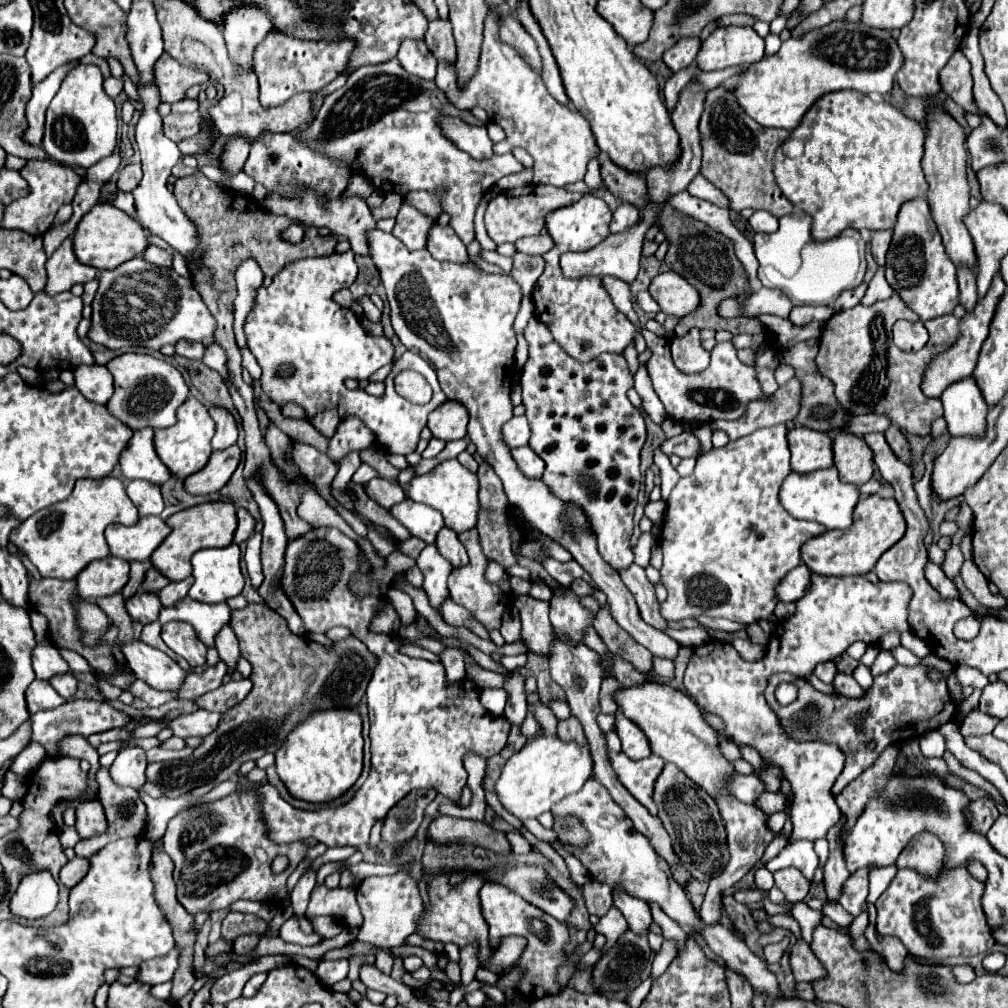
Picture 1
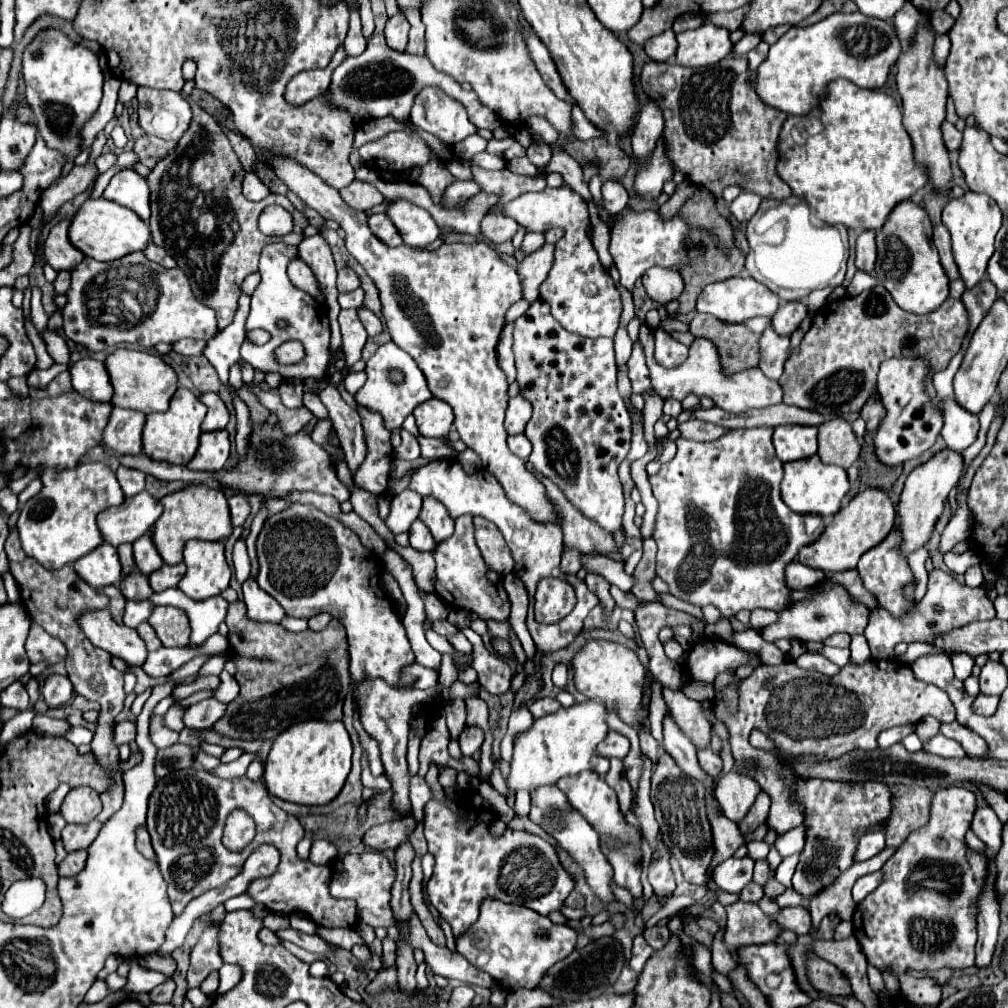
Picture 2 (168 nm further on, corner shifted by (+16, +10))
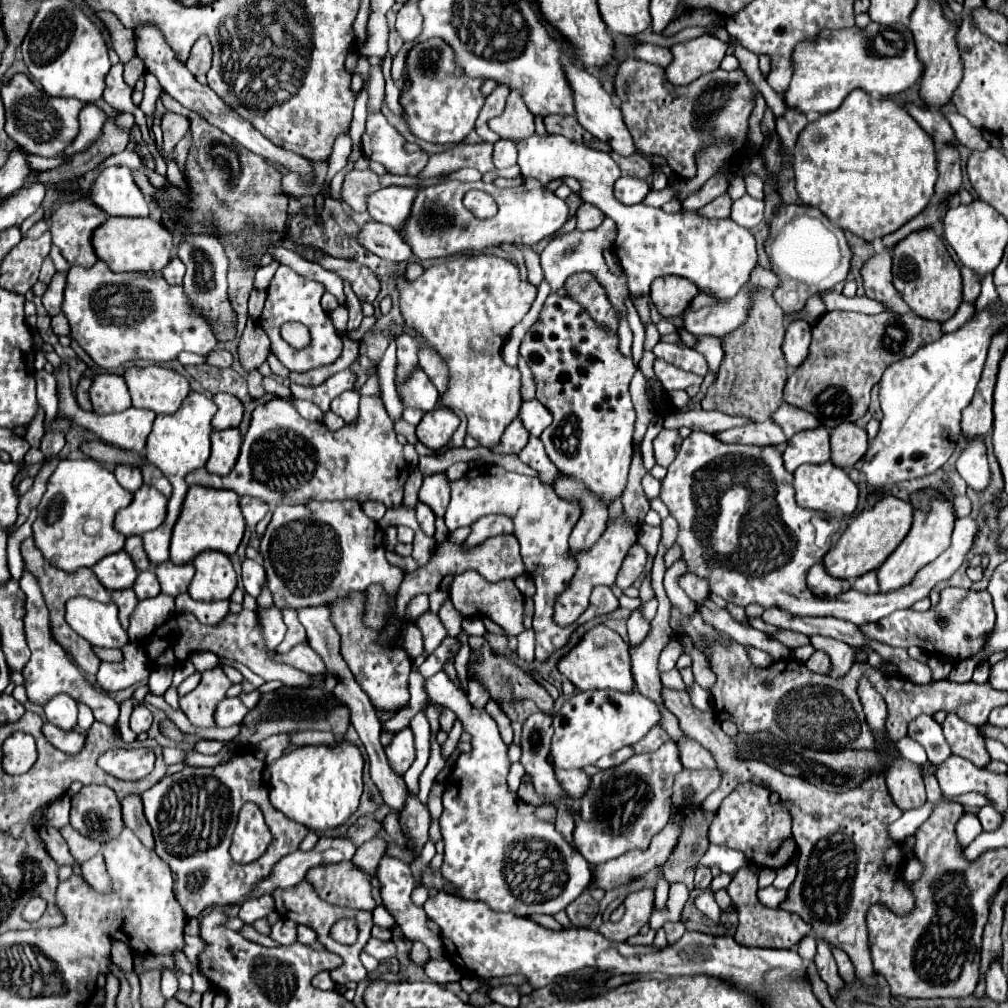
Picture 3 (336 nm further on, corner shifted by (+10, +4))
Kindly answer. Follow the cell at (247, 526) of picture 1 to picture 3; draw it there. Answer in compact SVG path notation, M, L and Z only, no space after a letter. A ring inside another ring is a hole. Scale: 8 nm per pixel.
M240 497L240 509L242 509L242 515L246 519L246 525L250 529L256 527L256 523L268 513L270 507L266 507L264 501L260 499L254 499L254 497Z

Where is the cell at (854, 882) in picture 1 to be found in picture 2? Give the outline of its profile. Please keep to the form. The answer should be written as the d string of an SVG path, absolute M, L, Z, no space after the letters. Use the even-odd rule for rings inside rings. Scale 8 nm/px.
M886 827L876 829L876 831L870 831L858 843L856 861L866 861L866 859L874 857L876 853L880 853L884 847L886 847Z

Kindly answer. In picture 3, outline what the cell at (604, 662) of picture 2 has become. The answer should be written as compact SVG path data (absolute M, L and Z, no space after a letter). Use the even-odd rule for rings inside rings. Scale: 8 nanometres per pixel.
M606 625L590 629L582 641L558 661L558 671L572 681L580 691L592 689L614 689L614 691L634 691L634 677L630 673L630 645Z

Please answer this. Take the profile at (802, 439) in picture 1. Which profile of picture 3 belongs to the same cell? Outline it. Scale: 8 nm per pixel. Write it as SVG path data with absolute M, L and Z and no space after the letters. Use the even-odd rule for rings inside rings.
M826 427L800 431L786 441L786 451L784 451L786 471L792 473L796 467L804 463L820 463L822 459L824 463L830 459L830 443Z

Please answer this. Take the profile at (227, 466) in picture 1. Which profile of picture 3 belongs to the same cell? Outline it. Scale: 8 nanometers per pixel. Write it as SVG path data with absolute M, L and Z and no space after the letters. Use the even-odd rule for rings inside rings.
M226 429L212 433L212 455L206 463L206 469L214 475L228 475L234 469L234 463L240 453L240 431Z

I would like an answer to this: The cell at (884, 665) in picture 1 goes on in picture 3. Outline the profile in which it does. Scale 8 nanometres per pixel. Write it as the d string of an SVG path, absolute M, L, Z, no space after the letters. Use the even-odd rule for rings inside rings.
M946 587L940 591L940 601L936 607L918 613L918 611L894 611L892 615L862 625L862 633L870 641L886 643L890 647L922 647L930 653L940 653L948 655L954 661L962 661L972 657L984 647L984 633L992 631L996 623L994 607L992 607L992 597L988 591L974 591L974 589L962 589L962 587ZM934 615L946 615L946 623L938 623Z

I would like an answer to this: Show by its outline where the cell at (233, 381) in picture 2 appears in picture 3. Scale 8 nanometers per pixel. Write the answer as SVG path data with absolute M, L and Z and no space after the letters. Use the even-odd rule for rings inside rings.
M248 319L246 329L240 337L238 343L238 361L246 371L258 369L262 363L266 363L270 353L270 339L268 335L260 329L258 321Z

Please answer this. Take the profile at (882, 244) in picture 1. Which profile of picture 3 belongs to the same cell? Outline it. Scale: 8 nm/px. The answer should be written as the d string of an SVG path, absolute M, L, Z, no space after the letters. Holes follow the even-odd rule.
M888 247L878 249L878 253L874 253L864 263L864 267L860 269L860 275L862 275L862 281L864 281L866 297L876 299L876 301L886 305L890 301L890 297L896 295L890 269L892 269L892 257L890 257Z

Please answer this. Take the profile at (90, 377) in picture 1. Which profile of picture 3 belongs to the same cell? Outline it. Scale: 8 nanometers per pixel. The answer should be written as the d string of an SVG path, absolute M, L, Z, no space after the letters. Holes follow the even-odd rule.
M100 373L90 387L90 401L96 415L108 415L126 411L130 407L130 395L124 379L116 373Z

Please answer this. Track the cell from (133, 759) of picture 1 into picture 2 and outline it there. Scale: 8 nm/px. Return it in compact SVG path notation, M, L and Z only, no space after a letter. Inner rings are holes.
M122 721L122 723L118 723L116 729L114 729L114 737L116 737L116 745L134 741L136 739L136 723L134 721Z

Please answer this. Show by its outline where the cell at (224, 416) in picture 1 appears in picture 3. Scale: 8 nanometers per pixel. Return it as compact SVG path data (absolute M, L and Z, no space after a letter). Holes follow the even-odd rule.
M218 393L212 397L212 401L218 405L218 411L212 419L212 427L214 431L222 431L222 429L230 429L230 427L238 427L242 421L242 403L238 397L228 395L228 393Z

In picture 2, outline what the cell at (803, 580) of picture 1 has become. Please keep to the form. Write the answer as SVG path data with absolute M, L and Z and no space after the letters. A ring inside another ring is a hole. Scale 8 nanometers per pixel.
M792 561L792 565L788 565L788 569L786 569L788 587L798 589L798 591L802 591L802 589L812 589L812 587L816 587L818 583L822 583L824 579L826 579L826 573L824 573L824 571L806 567L806 565L802 565L800 561Z

